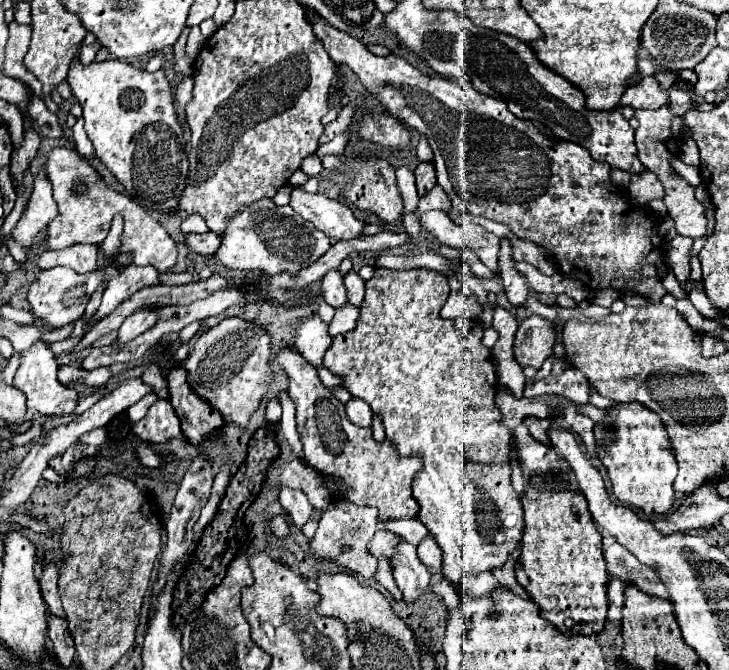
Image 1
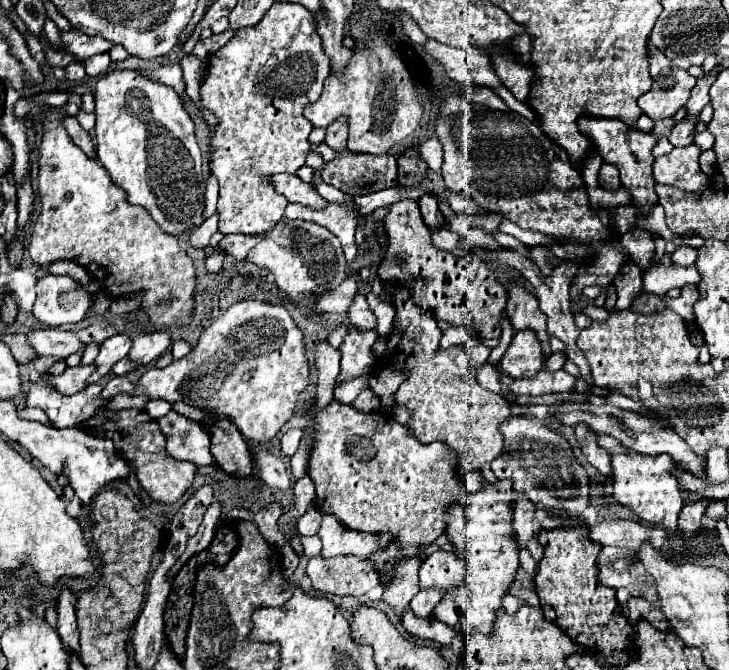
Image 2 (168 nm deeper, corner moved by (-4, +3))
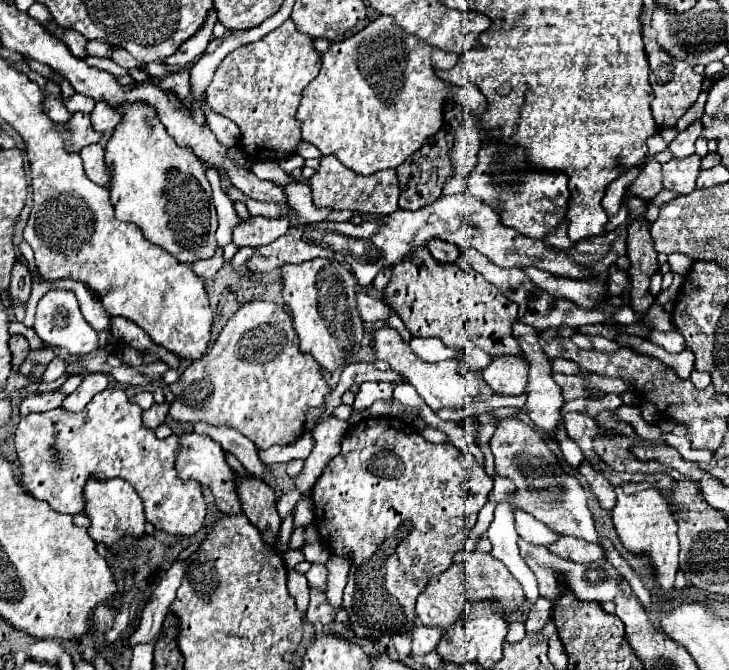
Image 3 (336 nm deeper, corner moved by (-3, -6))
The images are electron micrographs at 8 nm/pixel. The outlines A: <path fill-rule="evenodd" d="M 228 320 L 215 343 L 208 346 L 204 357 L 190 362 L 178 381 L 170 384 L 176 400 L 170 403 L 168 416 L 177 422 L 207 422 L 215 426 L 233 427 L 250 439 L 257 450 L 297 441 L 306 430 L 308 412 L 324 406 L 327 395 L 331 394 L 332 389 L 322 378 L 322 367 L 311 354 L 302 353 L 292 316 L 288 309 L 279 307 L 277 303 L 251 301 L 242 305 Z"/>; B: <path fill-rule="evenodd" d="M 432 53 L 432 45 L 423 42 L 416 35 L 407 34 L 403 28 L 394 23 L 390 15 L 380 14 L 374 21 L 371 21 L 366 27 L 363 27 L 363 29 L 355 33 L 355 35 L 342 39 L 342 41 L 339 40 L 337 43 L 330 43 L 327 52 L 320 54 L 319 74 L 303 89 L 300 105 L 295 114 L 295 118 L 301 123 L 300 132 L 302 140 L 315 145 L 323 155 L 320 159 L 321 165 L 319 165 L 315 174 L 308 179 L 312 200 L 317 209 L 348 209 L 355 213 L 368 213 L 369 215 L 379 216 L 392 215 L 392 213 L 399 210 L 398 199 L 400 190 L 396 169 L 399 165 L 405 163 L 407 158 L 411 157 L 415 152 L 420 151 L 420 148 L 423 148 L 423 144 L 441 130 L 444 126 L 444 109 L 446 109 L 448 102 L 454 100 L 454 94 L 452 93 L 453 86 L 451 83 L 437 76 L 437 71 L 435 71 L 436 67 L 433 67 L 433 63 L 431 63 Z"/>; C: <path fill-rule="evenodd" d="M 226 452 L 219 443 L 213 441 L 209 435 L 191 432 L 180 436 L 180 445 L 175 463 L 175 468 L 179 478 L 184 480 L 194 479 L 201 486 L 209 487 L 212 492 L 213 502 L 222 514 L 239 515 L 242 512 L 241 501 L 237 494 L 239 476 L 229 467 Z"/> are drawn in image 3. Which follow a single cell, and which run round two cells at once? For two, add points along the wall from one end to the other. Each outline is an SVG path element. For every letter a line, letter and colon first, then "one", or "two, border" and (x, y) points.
A: one
B: two, border (323, 156), (332, 154), (345, 166), (358, 174), (371, 174), (384, 168), (395, 170)
C: one

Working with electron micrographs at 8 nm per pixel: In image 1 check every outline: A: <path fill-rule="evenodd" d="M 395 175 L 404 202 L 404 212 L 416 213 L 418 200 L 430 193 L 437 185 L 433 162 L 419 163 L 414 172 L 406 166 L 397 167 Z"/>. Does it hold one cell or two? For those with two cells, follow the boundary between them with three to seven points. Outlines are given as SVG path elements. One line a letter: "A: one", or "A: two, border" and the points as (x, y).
A: two, border (414, 172), (416, 191), (421, 197)

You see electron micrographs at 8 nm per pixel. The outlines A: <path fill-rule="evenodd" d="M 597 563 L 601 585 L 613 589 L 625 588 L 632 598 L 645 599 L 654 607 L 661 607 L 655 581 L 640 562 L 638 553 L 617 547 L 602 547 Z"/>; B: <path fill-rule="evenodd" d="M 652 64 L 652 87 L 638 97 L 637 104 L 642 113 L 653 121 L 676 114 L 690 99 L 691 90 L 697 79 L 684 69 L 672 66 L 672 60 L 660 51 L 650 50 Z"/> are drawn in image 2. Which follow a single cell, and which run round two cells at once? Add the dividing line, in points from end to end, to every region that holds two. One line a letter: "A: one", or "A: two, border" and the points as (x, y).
A: one
B: one

